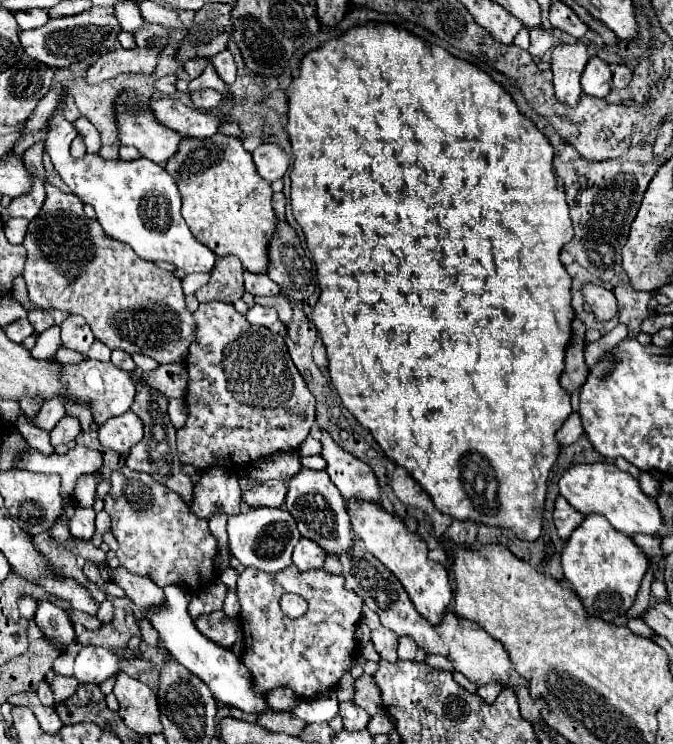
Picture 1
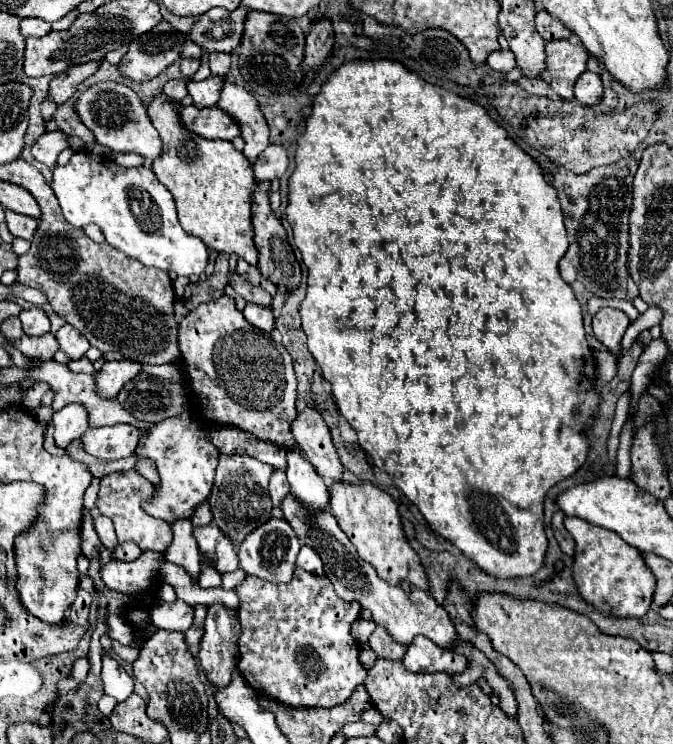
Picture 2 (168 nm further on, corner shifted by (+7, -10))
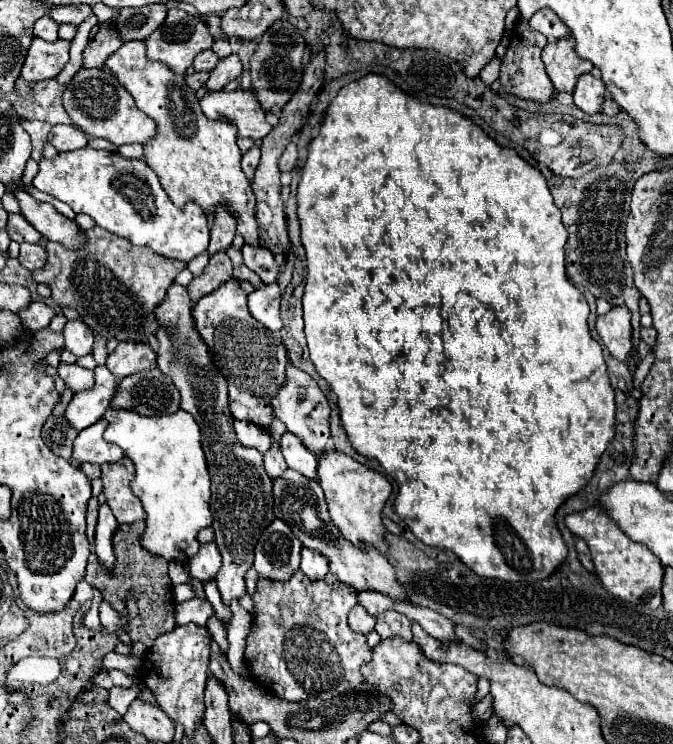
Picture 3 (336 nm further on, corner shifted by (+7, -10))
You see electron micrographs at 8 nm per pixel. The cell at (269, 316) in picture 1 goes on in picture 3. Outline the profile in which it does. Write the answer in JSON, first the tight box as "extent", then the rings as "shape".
{"extent":[248,284,282,332],"shape":[[[266,284],[252,294],[248,294],[250,314],[262,322],[268,330],[278,332],[282,328],[280,320],[280,288],[278,284]]]}

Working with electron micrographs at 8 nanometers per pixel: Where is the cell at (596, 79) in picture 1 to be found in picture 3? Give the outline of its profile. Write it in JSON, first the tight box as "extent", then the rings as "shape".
{"extent":[574,74,606,114],"shape":[[[582,74],[574,88],[574,104],[586,112],[596,114],[602,110],[602,102],[606,98],[606,86],[600,78],[592,74]]]}

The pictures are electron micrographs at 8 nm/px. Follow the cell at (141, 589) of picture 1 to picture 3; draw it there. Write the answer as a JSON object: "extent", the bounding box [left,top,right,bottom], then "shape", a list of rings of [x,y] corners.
{"extent":[176,598,214,626],"shape":[[[192,598],[188,602],[176,604],[176,624],[196,622],[198,626],[206,626],[208,618],[214,616],[214,608],[206,598]]]}

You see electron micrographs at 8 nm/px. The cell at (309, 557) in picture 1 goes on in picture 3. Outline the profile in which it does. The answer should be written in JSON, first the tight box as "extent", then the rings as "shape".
{"extent":[300,548,330,580],"shape":[[[302,548],[302,562],[300,562],[300,570],[312,578],[312,580],[318,580],[318,578],[324,578],[330,570],[330,562],[324,554],[316,552],[316,550],[310,550],[310,548]]]}

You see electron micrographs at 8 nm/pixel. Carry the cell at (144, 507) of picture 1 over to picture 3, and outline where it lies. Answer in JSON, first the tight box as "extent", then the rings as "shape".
{"extent":[102,456,144,524],"shape":[[[126,456],[120,462],[102,466],[102,482],[106,502],[112,508],[118,524],[130,524],[144,520],[144,510],[140,500],[130,490],[130,480],[134,474],[134,464]]]}

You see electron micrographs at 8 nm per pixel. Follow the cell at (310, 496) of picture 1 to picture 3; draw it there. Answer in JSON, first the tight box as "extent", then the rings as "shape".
{"extent":[282,432,316,480],"shape":[[[286,432],[282,438],[282,454],[284,454],[288,466],[292,466],[294,470],[300,470],[300,474],[316,480],[316,456],[292,432]]]}

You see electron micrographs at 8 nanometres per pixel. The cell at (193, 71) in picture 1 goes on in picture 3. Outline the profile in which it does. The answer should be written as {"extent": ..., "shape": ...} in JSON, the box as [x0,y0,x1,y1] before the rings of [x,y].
{"extent":[194,50,218,72],"shape":[[[204,50],[198,54],[198,58],[194,60],[194,70],[196,72],[210,72],[216,64],[218,64],[218,56],[212,50]]]}

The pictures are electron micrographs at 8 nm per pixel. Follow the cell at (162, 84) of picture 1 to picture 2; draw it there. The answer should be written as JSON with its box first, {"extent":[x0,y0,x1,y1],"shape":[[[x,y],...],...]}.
{"extent":[162,80,188,102],"shape":[[[168,80],[162,88],[162,94],[180,102],[188,92],[186,92],[186,82],[184,80]]]}

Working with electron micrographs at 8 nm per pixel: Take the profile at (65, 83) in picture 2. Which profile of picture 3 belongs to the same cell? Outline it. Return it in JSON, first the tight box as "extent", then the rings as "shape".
{"extent":[84,20,122,68],"shape":[[[114,20],[100,24],[96,38],[84,50],[84,68],[102,68],[104,60],[122,46],[122,38],[114,30]]]}

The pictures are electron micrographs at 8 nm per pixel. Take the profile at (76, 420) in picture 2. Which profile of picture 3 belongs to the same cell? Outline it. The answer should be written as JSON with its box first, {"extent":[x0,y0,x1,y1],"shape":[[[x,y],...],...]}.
{"extent":[66,366,118,430],"shape":[[[96,366],[94,374],[94,388],[74,394],[66,408],[66,418],[76,430],[84,430],[96,424],[118,392],[118,378],[104,366]]]}

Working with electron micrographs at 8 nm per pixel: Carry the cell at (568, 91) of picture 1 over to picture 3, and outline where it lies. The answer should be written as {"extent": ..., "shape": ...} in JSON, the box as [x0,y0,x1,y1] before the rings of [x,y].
{"extent":[542,36,594,94],"shape":[[[566,36],[554,42],[548,42],[542,50],[542,60],[546,64],[546,72],[558,92],[572,94],[578,78],[590,72],[594,66],[588,60],[582,60],[574,52],[574,38]]]}

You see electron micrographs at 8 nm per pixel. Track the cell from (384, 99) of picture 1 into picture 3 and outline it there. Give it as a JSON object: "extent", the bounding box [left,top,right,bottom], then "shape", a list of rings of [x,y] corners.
{"extent":[298,74,616,582],"shape":[[[368,74],[356,82],[350,82],[344,86],[336,98],[332,100],[324,122],[320,126],[320,134],[310,142],[310,152],[308,160],[302,168],[302,178],[298,184],[298,218],[300,218],[300,230],[302,230],[302,246],[306,248],[306,260],[308,260],[308,278],[306,278],[306,290],[304,290],[304,322],[306,322],[306,340],[308,340],[308,350],[310,350],[310,360],[316,368],[316,372],[330,384],[332,392],[338,398],[338,408],[340,408],[340,420],[342,426],[348,434],[348,440],[352,448],[358,454],[366,454],[368,458],[376,458],[386,474],[398,482],[398,494],[394,500],[394,512],[406,522],[406,526],[412,530],[412,534],[424,542],[426,546],[440,548],[440,550],[452,550],[472,572],[478,576],[486,578],[500,578],[504,582],[538,582],[550,578],[558,566],[564,564],[568,556],[568,544],[564,542],[558,526],[556,526],[556,510],[568,500],[570,496],[578,494],[588,480],[592,478],[594,470],[598,468],[600,456],[606,450],[606,446],[614,438],[614,426],[616,426],[616,404],[614,404],[614,390],[610,386],[608,374],[606,374],[606,364],[602,356],[602,348],[596,340],[592,340],[586,318],[590,314],[590,308],[582,296],[582,292],[572,286],[566,278],[564,272],[564,244],[568,238],[566,228],[562,226],[560,210],[552,202],[550,190],[546,186],[546,178],[530,166],[526,160],[522,160],[514,150],[498,146],[490,136],[482,132],[472,120],[464,118],[462,114],[450,110],[450,108],[440,108],[440,106],[428,106],[426,102],[416,102],[408,98],[400,88],[396,88],[388,78],[380,74]]]}

